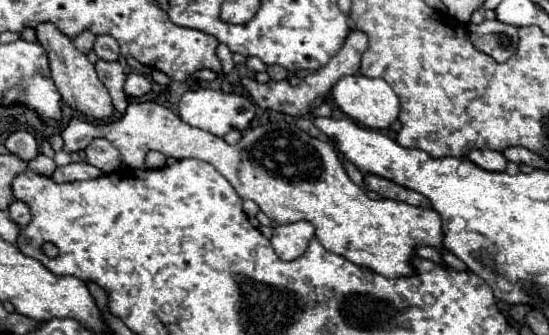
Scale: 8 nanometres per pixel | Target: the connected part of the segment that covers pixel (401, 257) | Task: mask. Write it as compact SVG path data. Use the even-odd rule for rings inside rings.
M131 103L123 119L111 125L93 125L73 117L61 137L67 153L85 149L95 137L105 137L121 151L121 159L133 169L145 167L143 159L151 149L167 157L207 161L233 185L241 199L255 201L271 221L285 225L309 221L317 227L317 239L327 251L343 255L383 277L415 275L411 257L417 247L429 245L439 253L447 253L441 215L435 209L413 207L393 199L369 199L365 189L355 185L345 173L335 147L329 141L307 135L295 123L279 121L261 125L245 131L237 145L227 145L221 137L189 127L163 105Z

